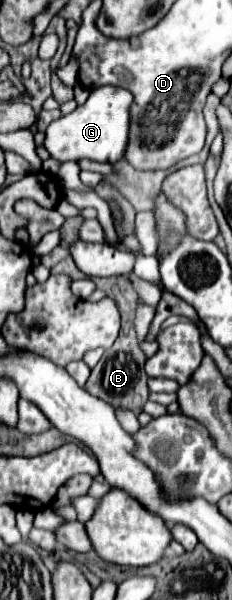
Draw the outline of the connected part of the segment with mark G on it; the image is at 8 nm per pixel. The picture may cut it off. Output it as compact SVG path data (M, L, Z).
M102 86L94 88L86 100L86 104L78 106L68 116L62 116L54 120L44 138L44 148L50 152L50 156L58 162L78 162L82 158L94 160L94 162L118 162L124 156L126 150L126 138L128 138L128 126L130 126L130 102L132 94L124 88L114 86Z

